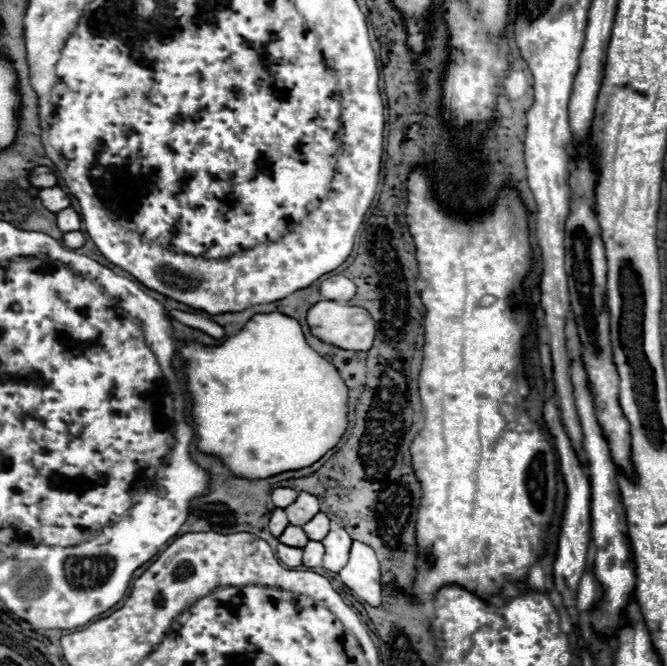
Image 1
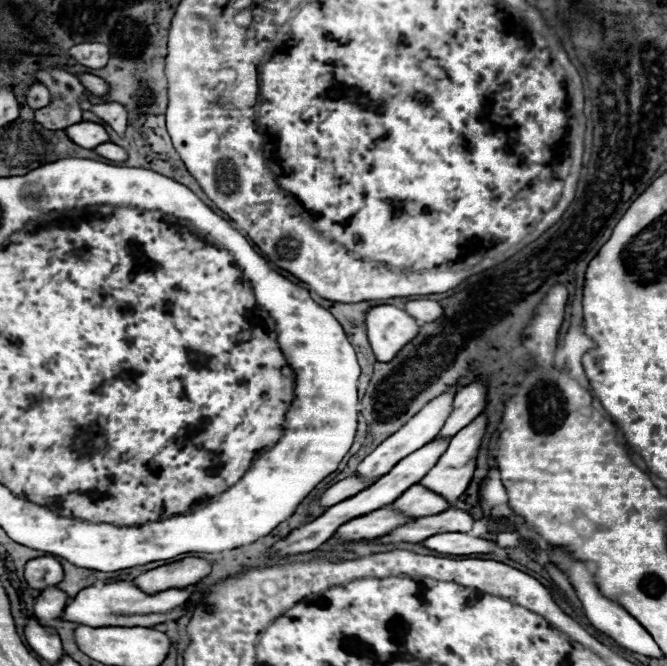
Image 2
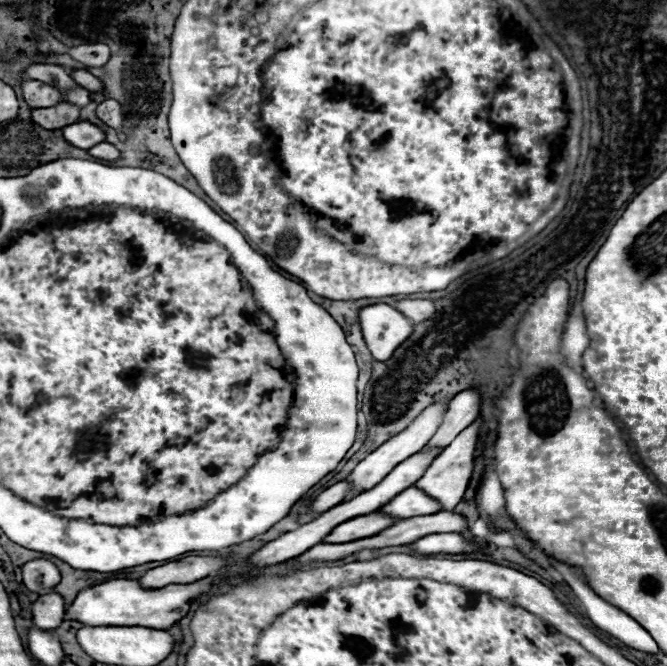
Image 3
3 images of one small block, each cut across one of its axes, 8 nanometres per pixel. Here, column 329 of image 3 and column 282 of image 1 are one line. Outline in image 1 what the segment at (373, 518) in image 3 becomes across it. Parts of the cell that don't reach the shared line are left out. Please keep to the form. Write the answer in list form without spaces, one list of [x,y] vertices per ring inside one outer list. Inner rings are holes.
[[[288,526],[284,530],[284,534],[280,536],[280,542],[292,546],[292,548],[304,548],[308,544],[308,536],[302,528],[296,528],[296,526]]]

